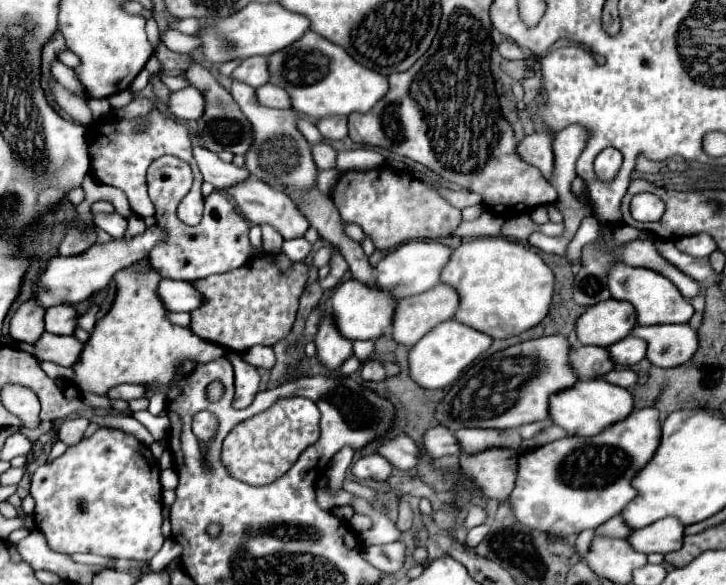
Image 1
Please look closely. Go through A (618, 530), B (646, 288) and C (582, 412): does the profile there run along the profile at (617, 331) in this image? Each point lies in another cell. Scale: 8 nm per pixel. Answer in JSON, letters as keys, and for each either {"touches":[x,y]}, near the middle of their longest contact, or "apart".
{"A":"apart","B":{"touches":[628,303]},"C":"apart"}

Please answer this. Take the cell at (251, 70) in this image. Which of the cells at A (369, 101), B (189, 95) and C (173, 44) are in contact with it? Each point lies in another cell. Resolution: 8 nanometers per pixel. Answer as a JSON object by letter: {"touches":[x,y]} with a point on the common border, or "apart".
{"A":{"touches":[267,69]},"B":"apart","C":"apart"}

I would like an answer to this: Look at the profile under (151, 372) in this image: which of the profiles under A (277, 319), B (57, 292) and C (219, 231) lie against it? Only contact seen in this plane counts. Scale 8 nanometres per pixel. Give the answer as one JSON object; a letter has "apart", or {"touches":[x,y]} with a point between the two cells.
{"A":{"touches":[207,339]},"B":{"touches":[129,265]},"C":{"touches":[154,268]}}

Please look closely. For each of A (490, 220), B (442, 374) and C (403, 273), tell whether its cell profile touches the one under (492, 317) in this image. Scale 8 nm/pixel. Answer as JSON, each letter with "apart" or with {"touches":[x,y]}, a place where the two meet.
{"A":{"touches":[481,236]},"B":{"touches":[473,328]},"C":{"touches":[444,265]}}

